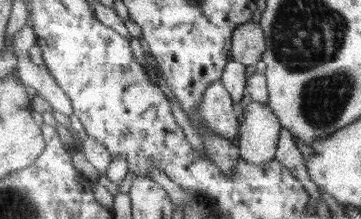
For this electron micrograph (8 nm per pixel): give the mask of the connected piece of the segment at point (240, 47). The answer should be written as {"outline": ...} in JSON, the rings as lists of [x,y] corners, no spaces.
{"outline":[[[256,22],[237,25],[230,34],[230,59],[243,66],[255,65],[261,60],[264,52],[264,37]]]}

